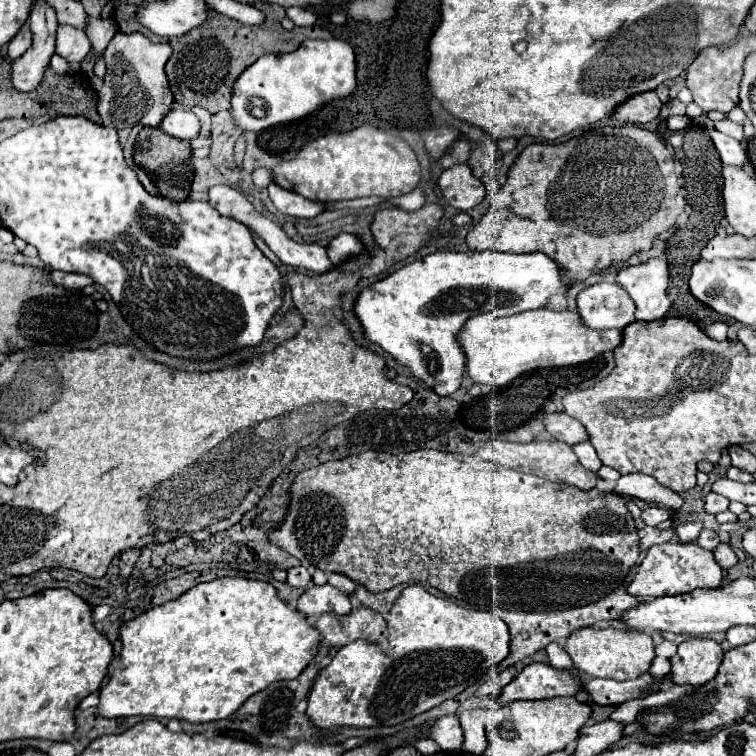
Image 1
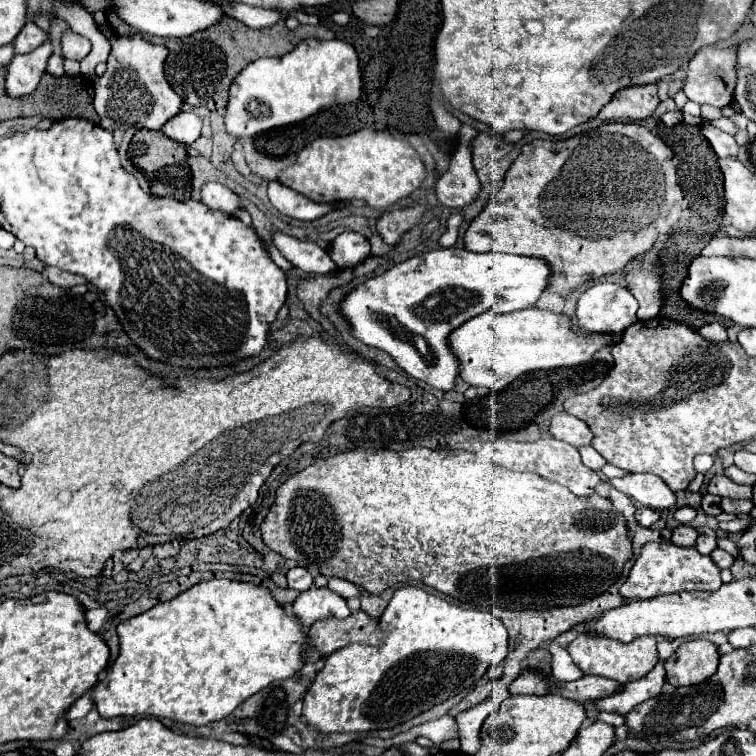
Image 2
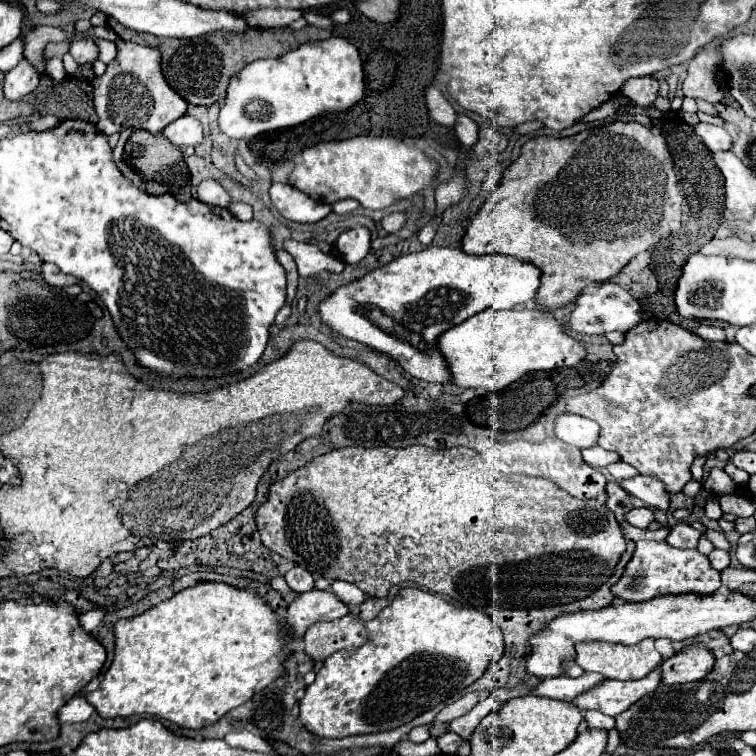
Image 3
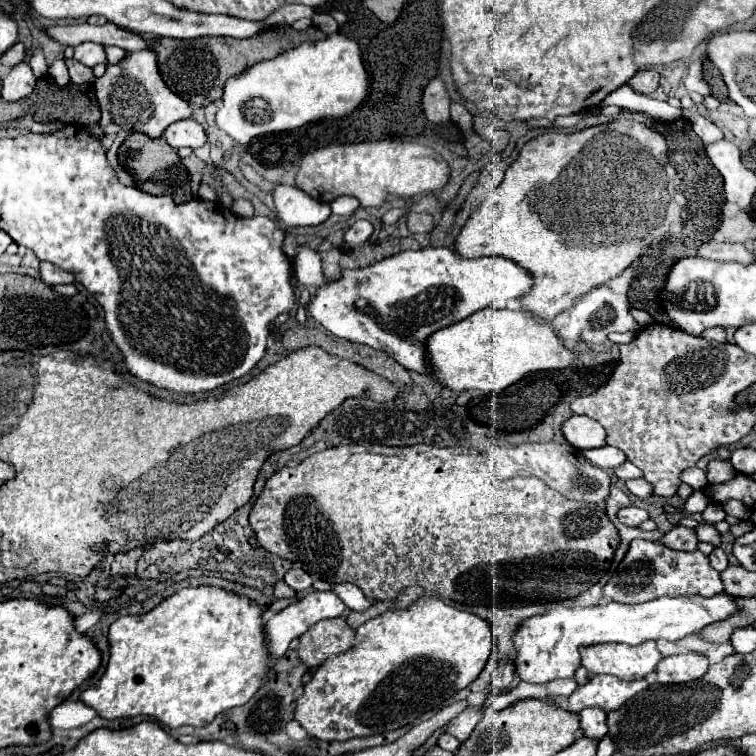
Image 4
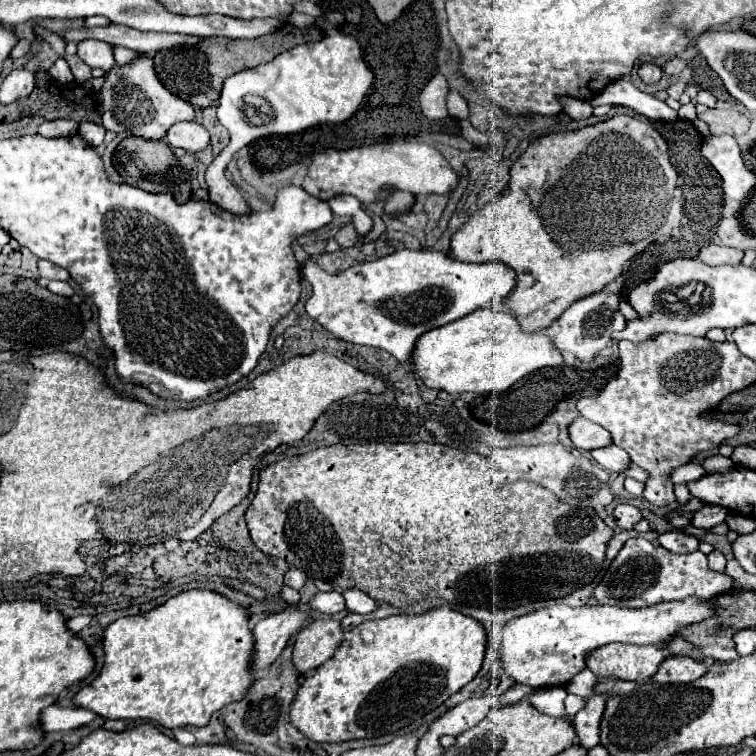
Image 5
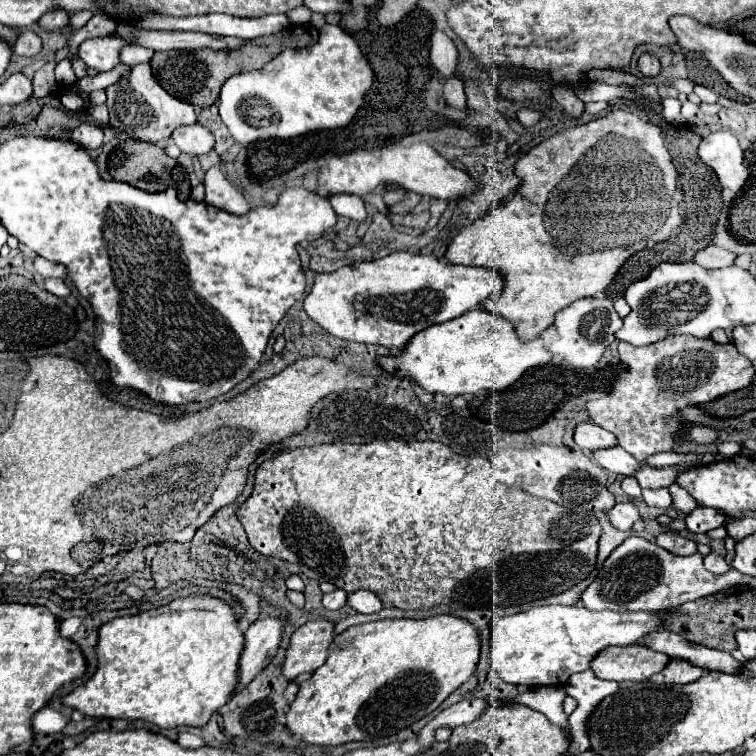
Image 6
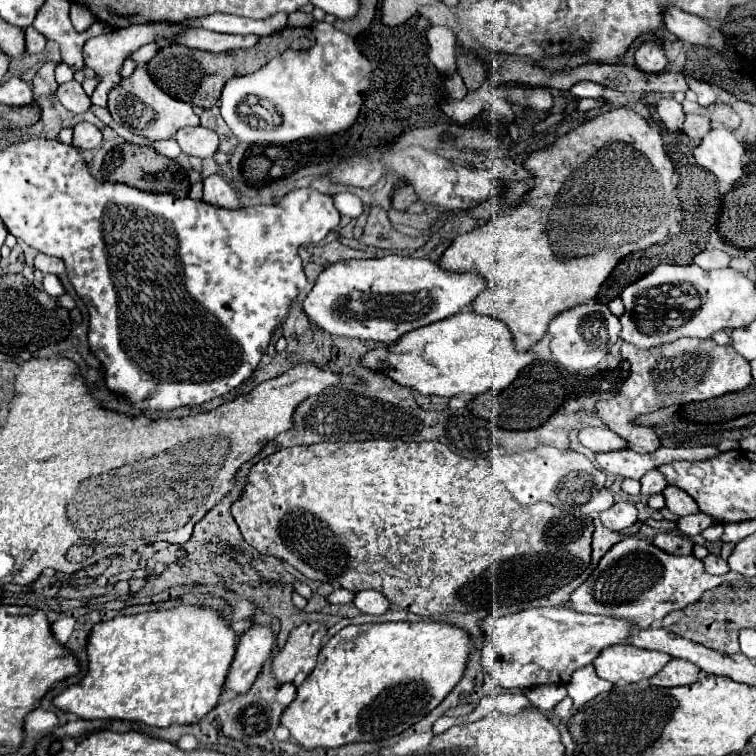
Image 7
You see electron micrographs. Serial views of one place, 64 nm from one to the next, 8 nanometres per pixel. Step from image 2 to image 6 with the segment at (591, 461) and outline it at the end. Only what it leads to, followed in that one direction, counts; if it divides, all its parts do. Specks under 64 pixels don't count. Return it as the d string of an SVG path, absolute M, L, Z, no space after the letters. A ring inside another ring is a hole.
M614 446L608 450L596 450L594 452L596 462L604 468L610 470L614 474L622 474L622 476L632 476L638 468L642 468L640 462L636 462L624 448Z

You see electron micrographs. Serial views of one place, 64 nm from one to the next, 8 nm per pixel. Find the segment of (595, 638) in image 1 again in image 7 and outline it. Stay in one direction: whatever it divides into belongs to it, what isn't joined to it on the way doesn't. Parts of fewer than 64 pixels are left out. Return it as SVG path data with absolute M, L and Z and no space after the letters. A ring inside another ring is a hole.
M616 644L604 648L594 660L596 674L610 682L640 682L660 672L670 662L664 652L642 650L632 644Z

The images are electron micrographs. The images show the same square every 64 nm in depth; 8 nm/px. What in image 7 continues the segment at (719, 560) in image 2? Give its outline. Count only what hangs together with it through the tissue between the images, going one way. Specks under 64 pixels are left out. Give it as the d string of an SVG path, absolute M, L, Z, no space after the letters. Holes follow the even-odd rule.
M708 554L702 562L704 562L704 568L706 568L708 574L726 574L730 570L728 564L726 564L726 560L722 560L716 554Z

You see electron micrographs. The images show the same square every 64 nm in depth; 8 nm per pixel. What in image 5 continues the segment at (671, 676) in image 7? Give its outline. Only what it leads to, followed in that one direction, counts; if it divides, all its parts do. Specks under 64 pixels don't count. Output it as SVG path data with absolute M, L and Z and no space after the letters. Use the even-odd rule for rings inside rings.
M670 656L660 664L652 680L660 684L690 684L704 676L704 672L706 672L704 662L696 662L690 656Z

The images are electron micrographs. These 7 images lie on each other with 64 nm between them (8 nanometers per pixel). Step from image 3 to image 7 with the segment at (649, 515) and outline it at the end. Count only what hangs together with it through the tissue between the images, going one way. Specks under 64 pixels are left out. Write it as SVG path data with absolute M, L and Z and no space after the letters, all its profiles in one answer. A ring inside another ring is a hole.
M622 500L622 502L614 504L610 510L602 512L600 520L610 530L624 530L624 528L632 526L638 520L638 510L632 502Z

